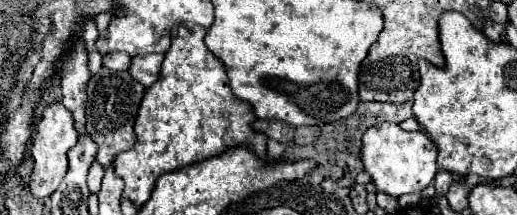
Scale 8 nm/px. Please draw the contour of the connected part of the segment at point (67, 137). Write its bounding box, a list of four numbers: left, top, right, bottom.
[31,100,77,198]

